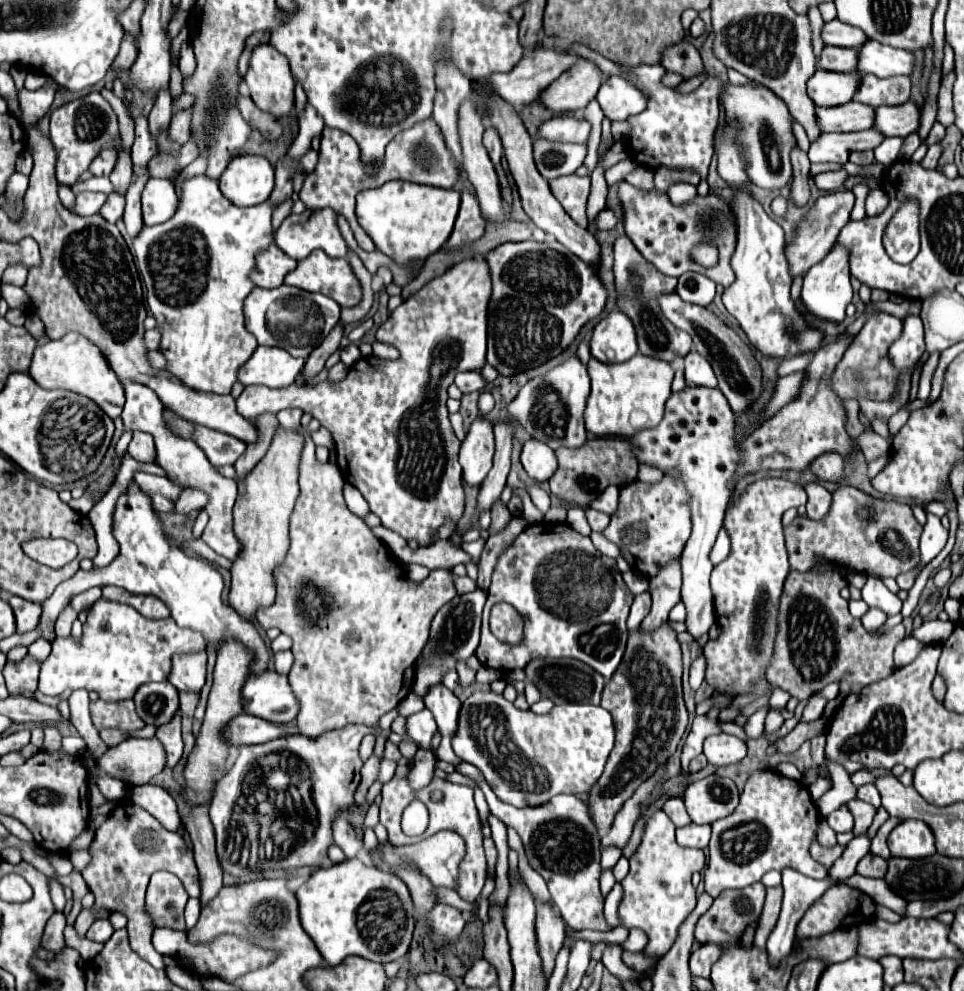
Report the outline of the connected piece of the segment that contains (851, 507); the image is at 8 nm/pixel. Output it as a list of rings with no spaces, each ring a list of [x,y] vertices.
[[[840,484],[834,492],[832,508],[824,522],[796,516],[786,528],[786,548],[792,570],[808,570],[816,556],[830,560],[836,566],[848,566],[864,574],[880,574],[896,578],[918,566],[918,540],[922,526],[916,522],[912,508],[896,500],[876,500],[852,486]]]

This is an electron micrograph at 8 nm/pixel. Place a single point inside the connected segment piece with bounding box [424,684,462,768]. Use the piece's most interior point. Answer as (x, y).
(445, 706)

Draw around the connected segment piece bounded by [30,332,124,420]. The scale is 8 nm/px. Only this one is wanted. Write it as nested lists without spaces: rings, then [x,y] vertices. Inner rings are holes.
[[[66,334],[60,340],[48,340],[40,346],[36,346],[34,350],[34,358],[32,358],[32,366],[30,366],[30,376],[34,378],[36,384],[40,384],[44,390],[70,390],[70,392],[78,392],[82,396],[88,396],[90,400],[94,400],[112,420],[118,418],[122,414],[122,406],[124,406],[124,388],[118,382],[114,370],[110,370],[106,358],[102,356],[102,352],[98,350],[98,346],[94,346],[88,338],[84,338],[82,334]]]

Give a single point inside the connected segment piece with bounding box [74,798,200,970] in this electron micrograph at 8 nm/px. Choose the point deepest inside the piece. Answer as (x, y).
(131, 845)

